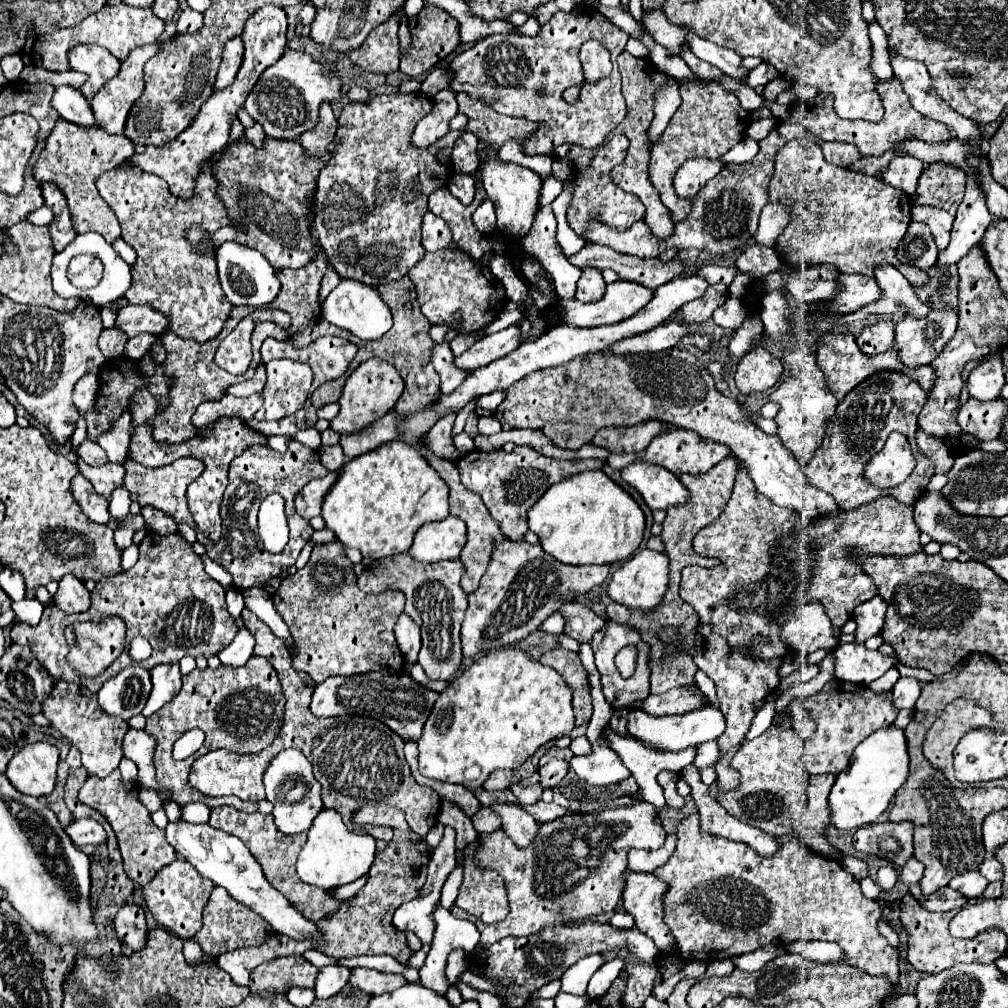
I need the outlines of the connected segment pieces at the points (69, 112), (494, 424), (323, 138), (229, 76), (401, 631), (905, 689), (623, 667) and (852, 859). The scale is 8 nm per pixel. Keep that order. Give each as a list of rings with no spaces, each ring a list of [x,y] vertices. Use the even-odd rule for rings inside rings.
[[[58,86],[52,98],[52,106],[58,110],[58,114],[64,120],[76,126],[84,126],[84,128],[96,126],[90,102],[72,86]]]
[[[486,416],[486,418],[480,418],[478,430],[480,430],[480,434],[496,434],[502,430],[502,426],[494,416]]]
[[[322,104],[318,126],[314,130],[310,130],[310,132],[304,132],[300,136],[300,144],[304,148],[308,148],[310,154],[312,152],[314,154],[324,154],[326,152],[326,146],[336,136],[336,128],[338,128],[338,120],[336,120],[332,108],[328,104]]]
[[[234,36],[232,40],[228,40],[228,44],[224,46],[224,54],[222,54],[222,64],[216,76],[216,84],[214,90],[222,90],[224,86],[232,84],[240,64],[242,64],[242,56],[244,56],[244,44],[240,36]]]
[[[402,614],[396,622],[394,636],[396,636],[396,642],[398,642],[398,648],[400,648],[402,656],[408,662],[416,664],[418,650],[420,650],[420,628],[414,624],[414,620],[410,620],[410,616]]]
[[[900,678],[892,688],[892,702],[898,710],[914,708],[920,696],[920,682],[916,678]]]
[[[624,648],[620,654],[618,654],[618,666],[620,666],[620,672],[622,676],[632,676],[634,668],[636,668],[636,650],[634,648]]]
[[[844,856],[842,858],[842,866],[846,868],[846,872],[850,872],[856,880],[864,880],[868,878],[868,866],[864,860],[856,858],[856,856]]]

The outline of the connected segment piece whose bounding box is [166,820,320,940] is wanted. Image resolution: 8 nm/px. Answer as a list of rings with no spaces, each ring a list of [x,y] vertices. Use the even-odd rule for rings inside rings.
[[[176,820],[176,822],[168,822],[166,840],[202,876],[212,880],[216,886],[226,888],[234,900],[250,906],[256,914],[266,918],[266,922],[276,932],[286,934],[296,940],[304,940],[304,938],[314,940],[320,937],[316,924],[304,918],[296,908],[290,906],[290,902],[276,888],[270,886],[270,882],[264,878],[260,864],[256,864],[256,858],[248,852],[248,848],[244,848],[244,844],[236,836],[216,830],[210,824],[190,824],[184,820]]]

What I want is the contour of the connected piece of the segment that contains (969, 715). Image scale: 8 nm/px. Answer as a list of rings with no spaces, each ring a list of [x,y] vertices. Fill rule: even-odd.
[[[958,698],[954,702],[950,702],[944,712],[938,716],[938,720],[932,724],[932,728],[928,730],[926,734],[926,740],[922,744],[922,750],[924,750],[924,756],[928,758],[928,762],[932,764],[932,768],[938,768],[940,772],[944,772],[944,776],[948,778],[948,782],[952,782],[952,786],[958,786],[958,788],[964,788],[964,784],[960,784],[956,778],[954,778],[954,768],[952,768],[952,752],[956,748],[956,744],[960,742],[960,738],[970,732],[972,728],[980,728],[980,726],[988,726],[988,728],[996,728],[996,720],[994,716],[980,708],[974,700],[964,700],[964,698]]]

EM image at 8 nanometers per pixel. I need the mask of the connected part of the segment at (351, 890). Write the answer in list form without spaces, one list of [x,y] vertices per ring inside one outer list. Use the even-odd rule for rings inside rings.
[[[366,876],[364,878],[360,878],[360,880],[356,880],[356,882],[352,882],[352,884],[348,884],[348,886],[340,886],[340,888],[332,888],[332,896],[336,898],[336,900],[340,900],[340,902],[344,902],[344,900],[348,900],[348,898],[352,898],[362,886],[366,884]]]

